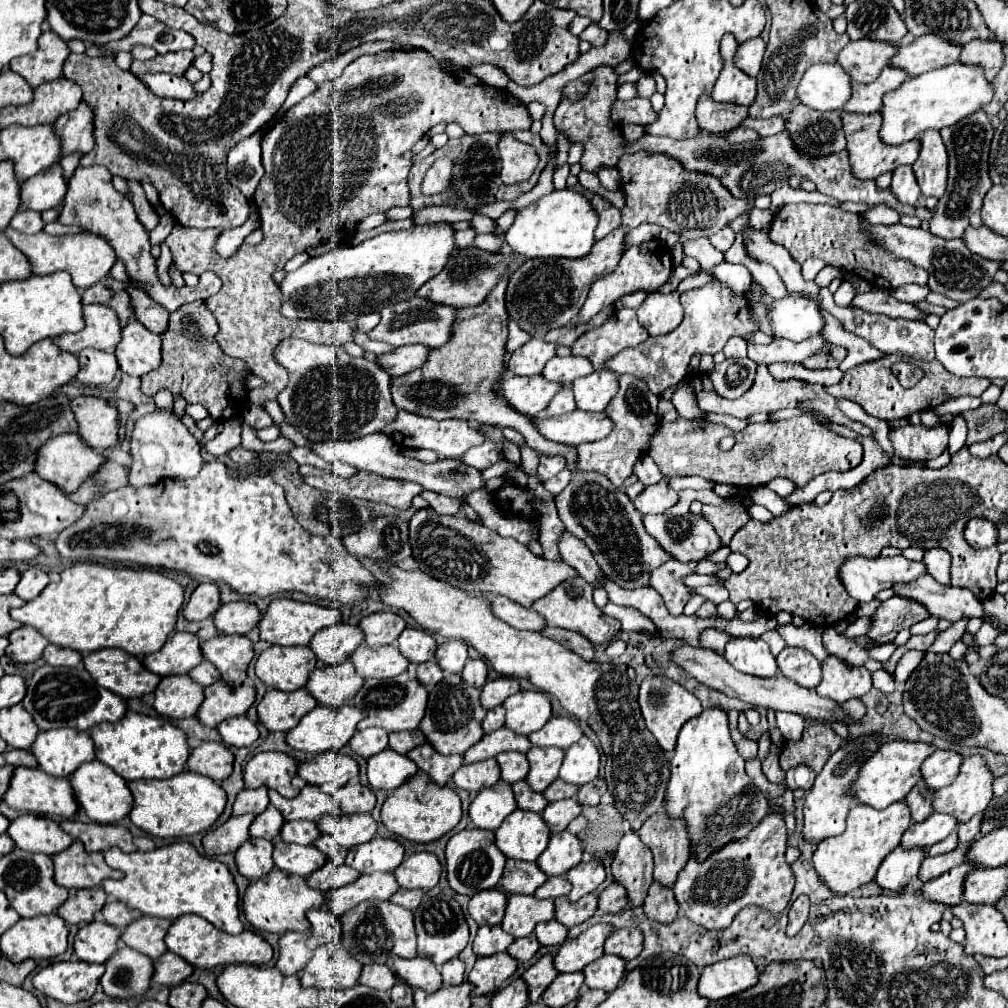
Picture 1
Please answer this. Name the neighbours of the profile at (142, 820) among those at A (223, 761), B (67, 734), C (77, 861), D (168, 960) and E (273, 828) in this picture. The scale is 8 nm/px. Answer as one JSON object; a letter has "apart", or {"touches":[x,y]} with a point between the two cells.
{"A":{"touches":[203,775]},"B":"apart","C":"apart","D":"apart","E":"apart"}

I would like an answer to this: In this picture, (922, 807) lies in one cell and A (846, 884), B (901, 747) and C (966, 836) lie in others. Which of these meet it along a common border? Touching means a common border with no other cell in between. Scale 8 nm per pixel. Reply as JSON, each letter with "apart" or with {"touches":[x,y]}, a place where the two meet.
{"A":{"touches":[908,809]},"B":{"touches":[912,788]},"C":"apart"}

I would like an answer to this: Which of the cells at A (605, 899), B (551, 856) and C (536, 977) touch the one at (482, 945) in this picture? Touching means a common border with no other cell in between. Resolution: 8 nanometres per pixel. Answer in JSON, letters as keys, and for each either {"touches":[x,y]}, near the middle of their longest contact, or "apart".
{"A":"apart","B":"apart","C":"apart"}

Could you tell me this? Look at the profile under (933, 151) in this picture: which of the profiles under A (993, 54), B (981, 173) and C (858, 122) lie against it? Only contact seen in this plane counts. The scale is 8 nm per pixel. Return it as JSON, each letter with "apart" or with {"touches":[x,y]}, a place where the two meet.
{"A":"apart","B":{"touches":[948,162]},"C":{"touches":[919,150]}}

